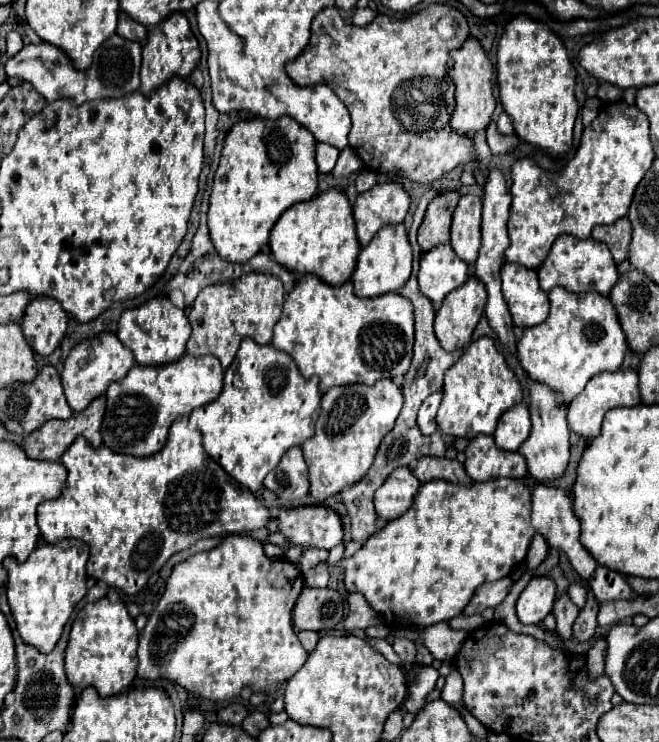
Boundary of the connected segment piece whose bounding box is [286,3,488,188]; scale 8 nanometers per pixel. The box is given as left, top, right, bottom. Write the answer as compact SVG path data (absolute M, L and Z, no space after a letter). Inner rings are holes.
M431 4L408 18L380 14L364 28L346 24L336 8L324 8L312 22L310 44L294 62L288 62L286 72L298 86L326 84L336 92L350 110L350 148L368 170L404 172L408 180L428 184L456 166L468 166L476 184L484 188L488 172L480 168L474 140L458 134L450 124L434 128L438 110L446 110L450 118L456 106L456 86L448 76L448 52L462 46L468 30L464 14L448 4ZM440 18L448 24L442 24ZM406 84L412 88L410 92Z

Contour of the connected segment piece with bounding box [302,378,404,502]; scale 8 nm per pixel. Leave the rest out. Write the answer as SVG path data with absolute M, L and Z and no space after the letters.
M388 378L378 380L374 386L336 386L322 396L322 412L316 420L316 432L302 444L310 470L310 492L316 500L322 502L364 478L376 458L382 438L394 428L402 402L400 388Z

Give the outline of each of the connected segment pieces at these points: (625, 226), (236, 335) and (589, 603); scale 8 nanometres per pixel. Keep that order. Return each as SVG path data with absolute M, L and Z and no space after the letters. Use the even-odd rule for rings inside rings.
M628 216L620 218L614 224L608 226L596 226L592 228L592 238L606 242L616 264L620 264L622 260L628 258L628 246L630 246L630 234L632 234L632 226Z
M246 274L236 282L220 282L206 286L190 306L192 336L186 344L186 352L192 356L212 354L220 358L222 366L228 368L238 352L242 338L252 338L258 344L268 344L272 328L280 318L284 304L284 286L272 274Z
M590 590L588 592L588 598L586 598L586 604L584 608L580 610L576 622L574 622L574 640L576 642L588 642L592 640L596 628L598 628L598 610L600 610L600 602L596 600L594 592Z

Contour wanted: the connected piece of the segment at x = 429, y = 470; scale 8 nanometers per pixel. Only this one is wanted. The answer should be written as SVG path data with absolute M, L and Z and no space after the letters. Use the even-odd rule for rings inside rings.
M420 458L416 468L412 470L416 474L416 478L420 482L430 482L434 478L442 478L442 480L450 480L450 482L472 482L466 472L464 466L454 458Z

